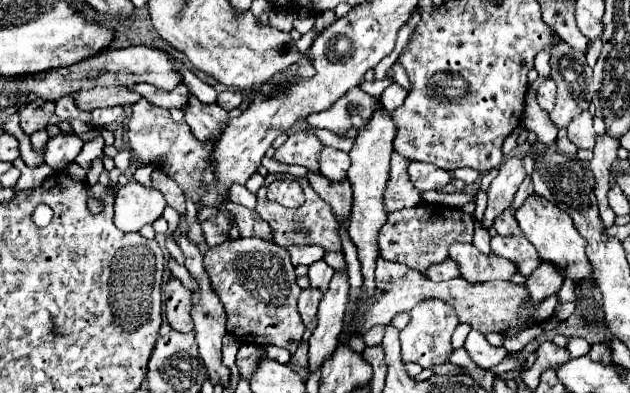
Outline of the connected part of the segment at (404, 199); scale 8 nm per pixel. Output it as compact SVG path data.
M396 151L392 153L392 163L390 163L390 179L388 187L384 191L384 211L390 215L392 211L400 211L406 207L414 207L422 201L420 191L414 189L410 183L410 177L406 173L408 159L398 155Z

